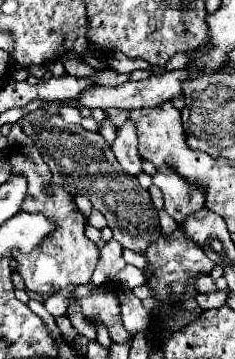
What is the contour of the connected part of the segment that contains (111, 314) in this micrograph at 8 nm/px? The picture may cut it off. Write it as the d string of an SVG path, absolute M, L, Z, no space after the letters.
M97 287L93 289L93 295L81 301L83 315L89 321L101 321L107 325L111 339L115 343L123 343L129 339L123 323L121 323L121 305L115 293L99 293Z

